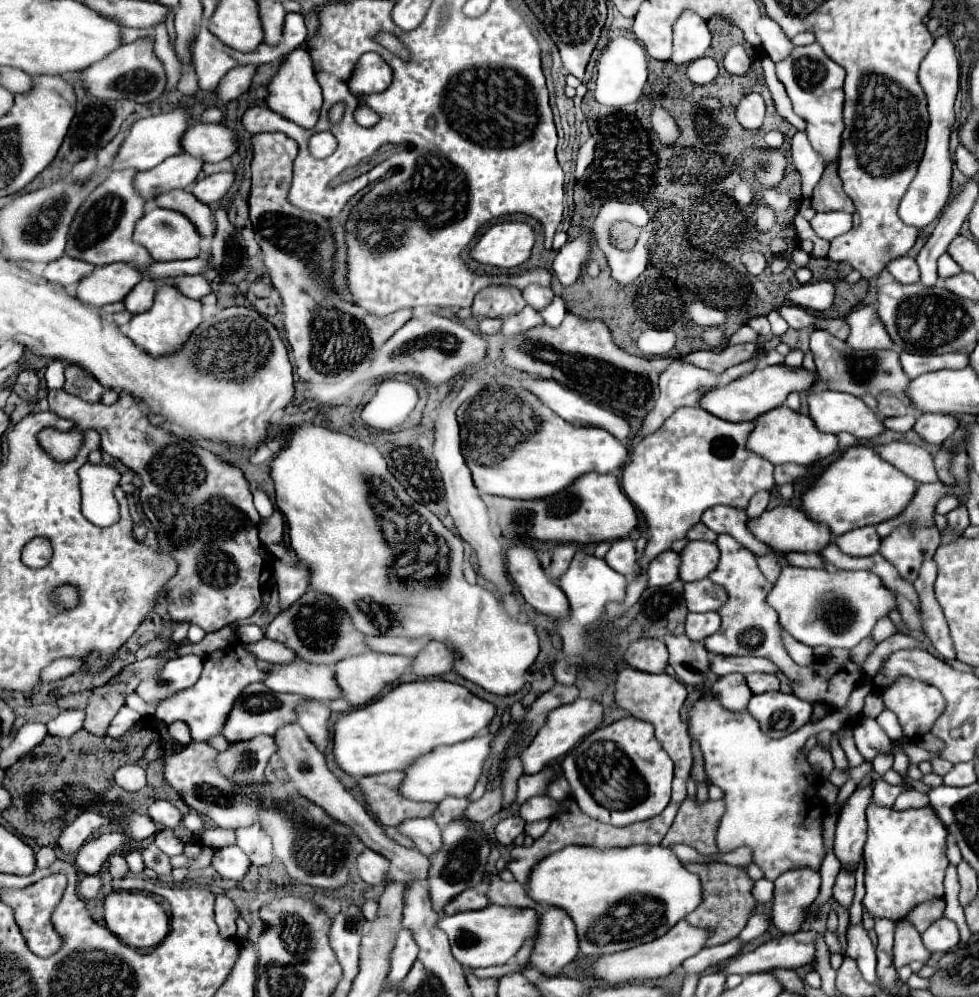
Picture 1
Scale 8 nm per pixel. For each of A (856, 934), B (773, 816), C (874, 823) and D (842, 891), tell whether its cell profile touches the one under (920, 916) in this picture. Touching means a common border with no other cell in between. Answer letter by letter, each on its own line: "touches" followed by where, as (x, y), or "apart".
A: apart
B: apart
C: touches (924, 903)
D: apart

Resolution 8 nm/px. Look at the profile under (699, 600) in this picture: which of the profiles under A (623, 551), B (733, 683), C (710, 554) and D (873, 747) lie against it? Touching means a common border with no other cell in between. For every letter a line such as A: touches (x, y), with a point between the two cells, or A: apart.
A: apart
B: apart
C: touches (695, 580)
D: apart

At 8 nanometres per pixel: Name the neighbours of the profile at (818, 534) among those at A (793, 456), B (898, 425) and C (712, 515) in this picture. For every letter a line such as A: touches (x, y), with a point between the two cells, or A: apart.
A: apart
B: apart
C: touches (762, 541)

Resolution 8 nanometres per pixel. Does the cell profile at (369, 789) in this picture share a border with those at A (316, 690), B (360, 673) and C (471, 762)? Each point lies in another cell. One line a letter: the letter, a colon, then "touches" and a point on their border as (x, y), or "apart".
A: apart
B: apart
C: touches (410, 799)

